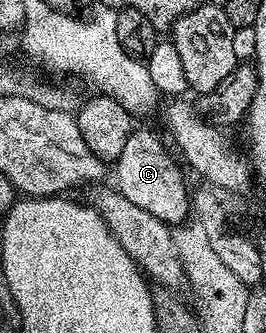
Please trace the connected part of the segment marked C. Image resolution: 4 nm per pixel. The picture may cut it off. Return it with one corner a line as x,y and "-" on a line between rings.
132,130
129,141
125,141
125,149
121,149
121,157
113,164
115,170
113,183
121,194
129,201
133,201
134,205
153,213
153,217
157,217
165,224
176,225
175,223
181,222
186,215
189,215
192,210
192,200
189,198
187,183
183,180
184,168
177,162
168,144
164,143
151,131

